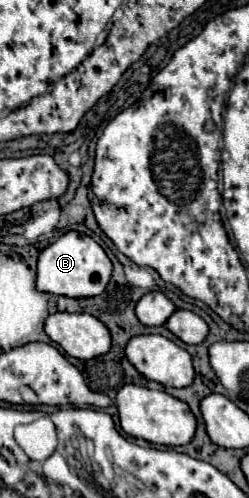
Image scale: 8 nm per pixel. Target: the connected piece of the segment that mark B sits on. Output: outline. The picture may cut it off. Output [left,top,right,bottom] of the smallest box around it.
[37,232,113,298]

